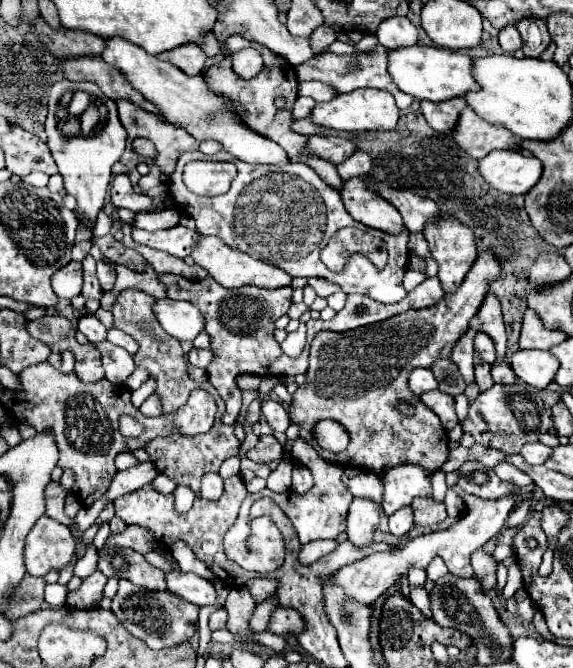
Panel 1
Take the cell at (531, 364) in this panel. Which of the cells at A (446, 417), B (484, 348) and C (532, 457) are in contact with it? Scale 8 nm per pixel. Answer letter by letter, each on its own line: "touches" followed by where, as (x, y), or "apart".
A: apart
B: apart
C: apart

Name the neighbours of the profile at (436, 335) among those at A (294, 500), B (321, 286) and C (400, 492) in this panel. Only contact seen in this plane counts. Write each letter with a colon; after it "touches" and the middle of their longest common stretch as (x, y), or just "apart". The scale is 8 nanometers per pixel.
A: touches (317, 452)
B: apart
C: touches (403, 464)

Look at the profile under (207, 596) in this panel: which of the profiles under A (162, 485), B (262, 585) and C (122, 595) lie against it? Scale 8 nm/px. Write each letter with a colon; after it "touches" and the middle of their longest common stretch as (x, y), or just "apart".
A: apart
B: apart
C: touches (182, 598)

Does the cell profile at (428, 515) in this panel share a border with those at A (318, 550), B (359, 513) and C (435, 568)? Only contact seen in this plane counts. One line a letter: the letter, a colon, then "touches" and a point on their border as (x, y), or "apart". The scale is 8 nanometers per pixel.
A: apart
B: apart
C: apart

